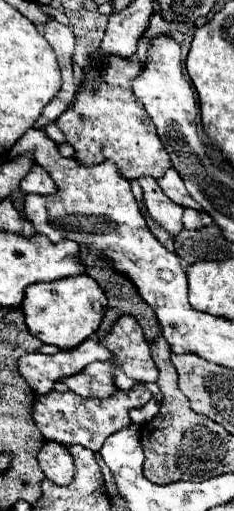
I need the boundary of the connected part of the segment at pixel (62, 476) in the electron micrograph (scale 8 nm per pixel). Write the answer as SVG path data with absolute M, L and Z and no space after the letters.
M47 441L39 451L37 459L47 479L51 479L57 485L71 483L75 465L73 465L73 455L69 453L69 449L65 445Z

